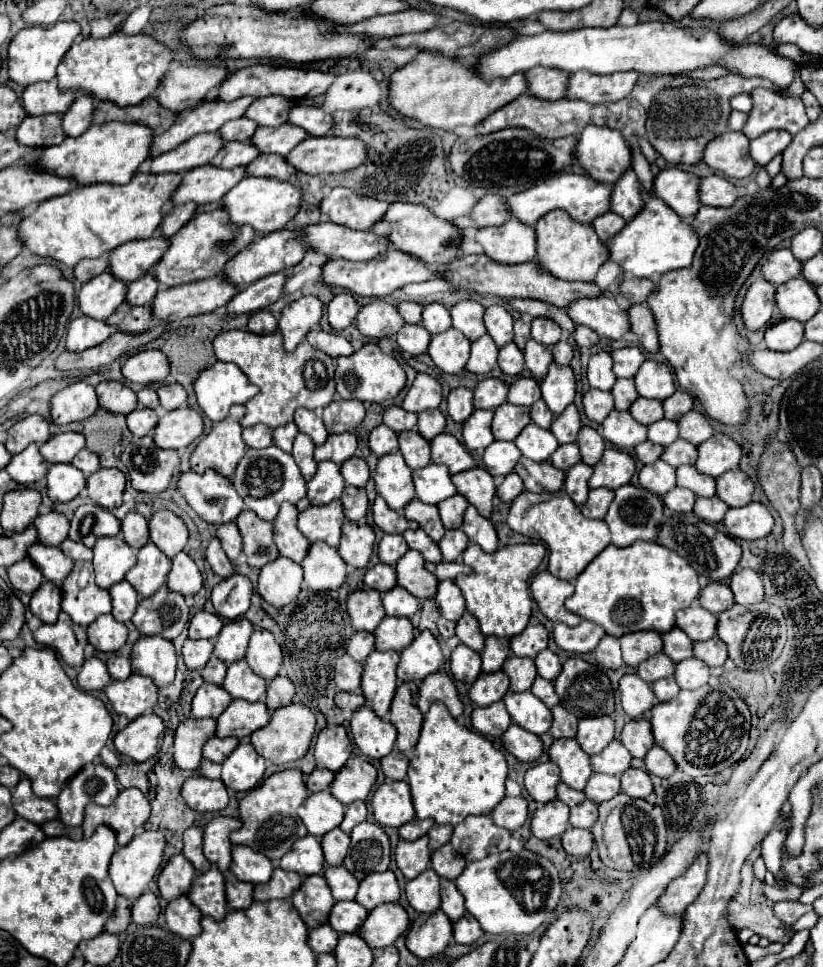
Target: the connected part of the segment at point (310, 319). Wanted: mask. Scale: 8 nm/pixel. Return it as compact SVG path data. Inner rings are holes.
M301 297L283 307L279 319L279 331L283 335L285 351L293 351L297 343L319 323L323 315L323 303L317 297Z

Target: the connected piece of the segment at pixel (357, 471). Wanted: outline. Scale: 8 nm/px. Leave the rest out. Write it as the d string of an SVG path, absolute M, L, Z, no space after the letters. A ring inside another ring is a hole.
M351 457L341 465L341 473L347 485L353 487L365 487L367 479L369 479L369 467L361 457Z

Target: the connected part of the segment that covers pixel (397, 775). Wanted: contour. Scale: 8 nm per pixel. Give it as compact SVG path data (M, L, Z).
M393 749L389 755L385 755L381 759L381 771L387 779L391 781L399 781L399 779L405 779L407 775L407 765L409 765L409 759L405 757L405 753Z

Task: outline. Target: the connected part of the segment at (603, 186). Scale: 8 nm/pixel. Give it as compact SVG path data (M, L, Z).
M559 173L539 185L535 185L533 189L527 189L523 193L517 193L513 197L507 199L511 213L527 223L527 225L535 225L537 219L541 219L547 211L551 209L565 209L575 221L581 223L593 223L597 217L605 215L607 211L611 211L611 193L613 193L613 185L609 183L601 183L595 181L587 175L575 175L575 173Z

